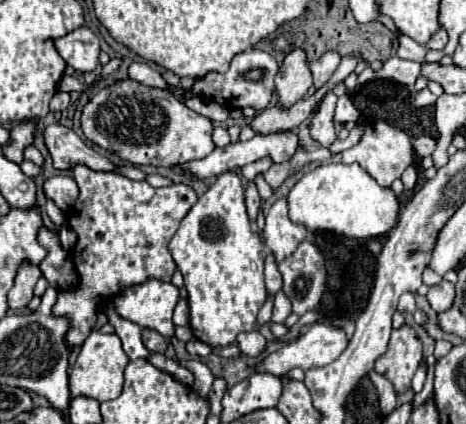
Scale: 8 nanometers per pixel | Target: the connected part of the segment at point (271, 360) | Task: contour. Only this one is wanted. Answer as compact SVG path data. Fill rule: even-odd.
M313 324L305 336L289 342L281 350L269 354L257 372L271 372L275 376L285 376L291 368L319 368L327 366L345 350L347 334L329 324Z

